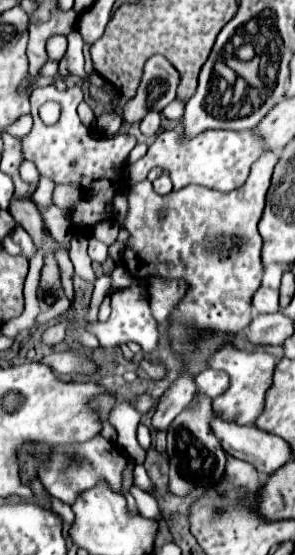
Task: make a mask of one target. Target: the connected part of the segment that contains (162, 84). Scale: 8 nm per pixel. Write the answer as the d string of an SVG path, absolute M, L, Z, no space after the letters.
M151 56L145 62L141 84L135 98L123 106L123 120L127 124L141 122L147 112L161 112L175 98L179 74L165 56Z

